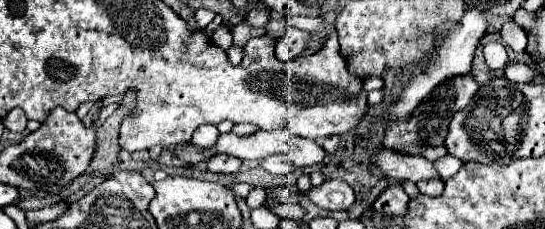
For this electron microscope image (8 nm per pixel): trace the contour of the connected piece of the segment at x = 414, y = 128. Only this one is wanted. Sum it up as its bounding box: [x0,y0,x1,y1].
[381,76,479,156]

